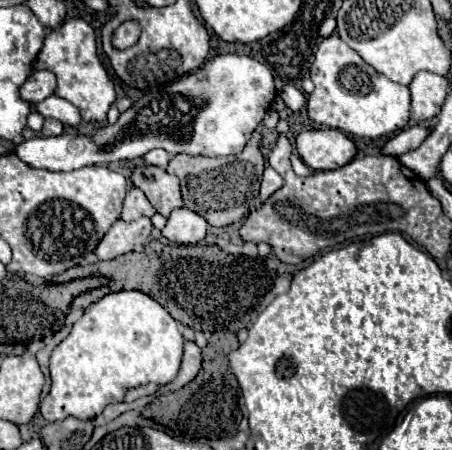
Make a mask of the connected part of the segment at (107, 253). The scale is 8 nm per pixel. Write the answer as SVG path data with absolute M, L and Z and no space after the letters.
M140 217L130 223L118 219L100 239L94 255L102 261L110 261L120 255L126 255L136 247L146 245L150 239L150 231L152 231L152 223L148 217Z

